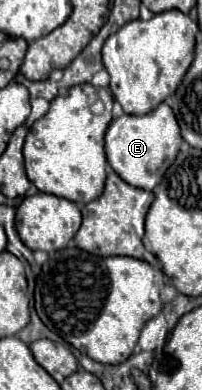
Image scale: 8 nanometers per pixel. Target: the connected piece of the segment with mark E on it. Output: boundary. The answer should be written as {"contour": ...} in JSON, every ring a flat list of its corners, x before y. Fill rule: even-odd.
{"contour":[[162,102,150,114,144,116,124,114,112,120,106,132,106,158,108,164,124,182,142,190,152,190,162,180,166,170,172,166,180,150,180,144,182,144,182,134,176,116,172,108]]}

